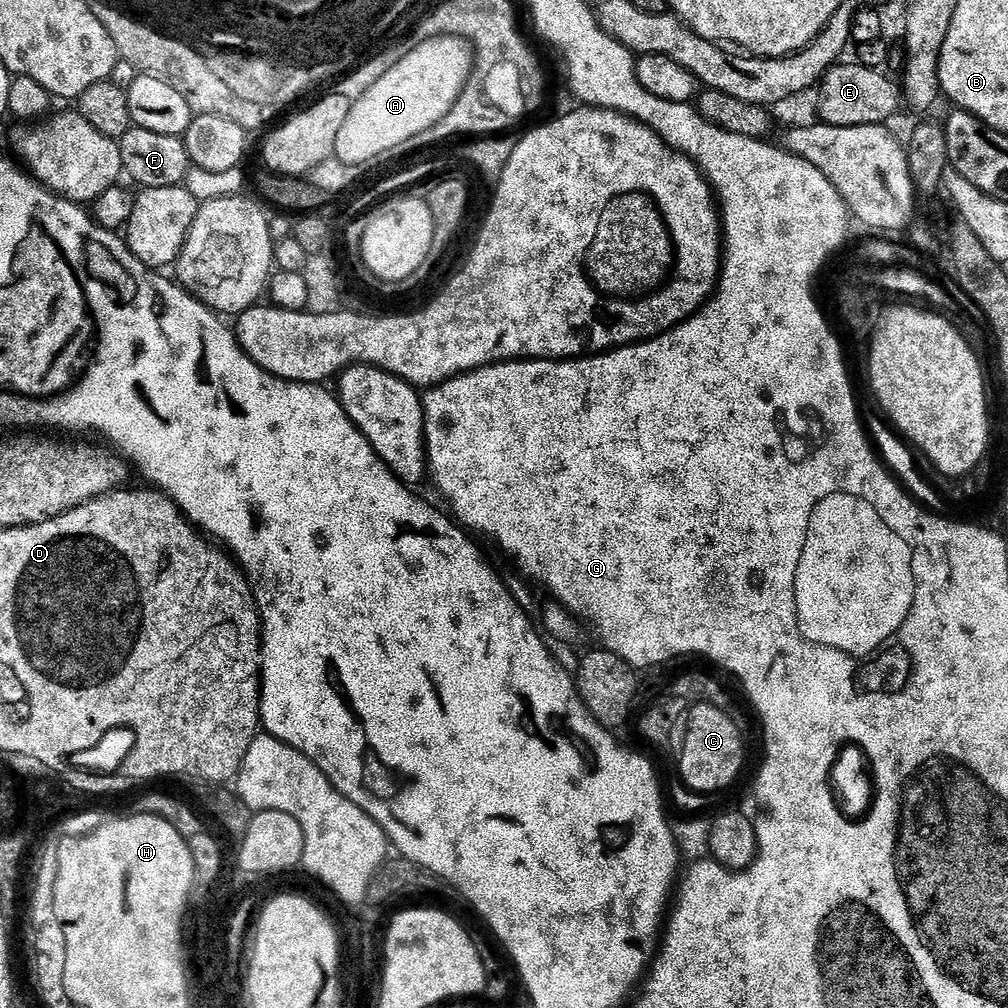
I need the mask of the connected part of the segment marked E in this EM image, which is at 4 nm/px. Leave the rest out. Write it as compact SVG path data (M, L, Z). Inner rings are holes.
M857 62L837 63L828 69L824 79L818 85L820 92L820 116L825 124L834 126L870 126L871 124L889 123L888 119L895 114L902 104L902 88L884 72L867 68Z

